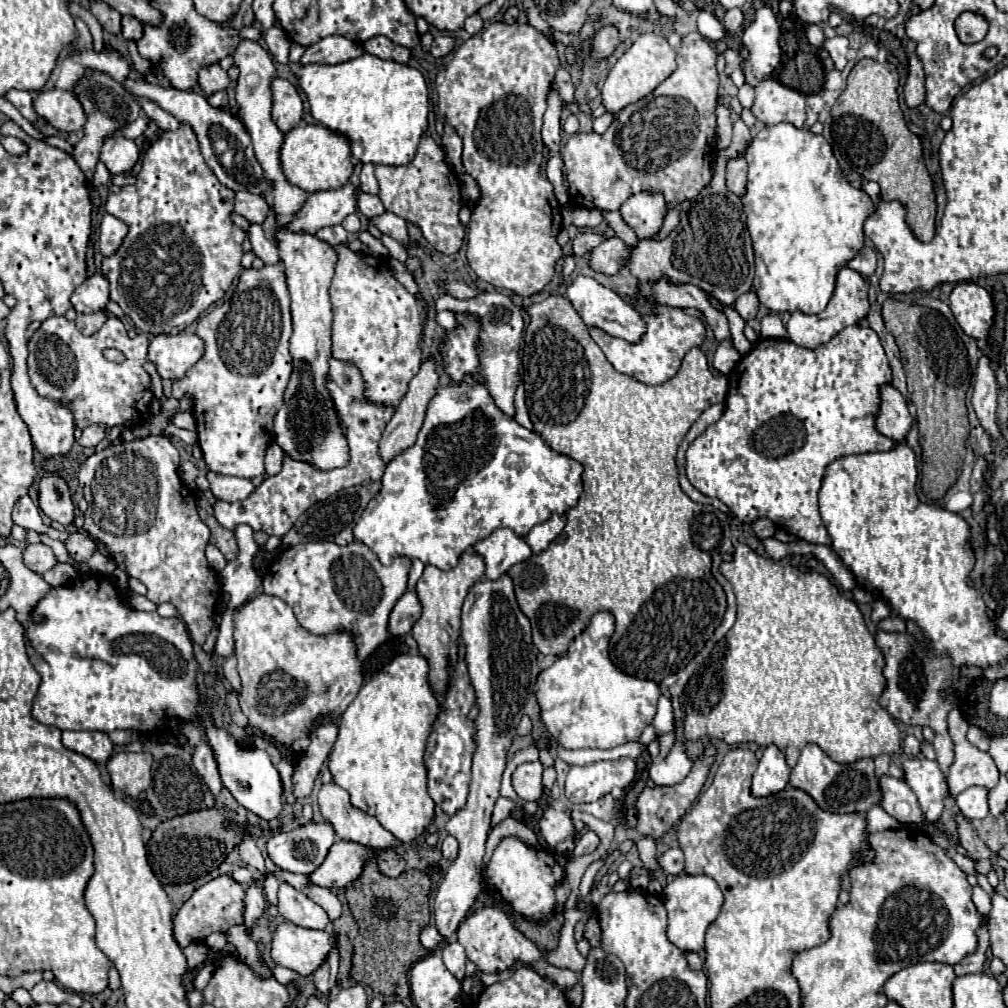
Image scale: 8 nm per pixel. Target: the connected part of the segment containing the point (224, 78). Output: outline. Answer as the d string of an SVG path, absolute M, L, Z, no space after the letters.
M213 64L213 66L205 66L201 72L199 72L199 86L201 90L205 92L205 96L211 96L219 90L225 90L229 86L229 76L227 72L219 66L219 64Z

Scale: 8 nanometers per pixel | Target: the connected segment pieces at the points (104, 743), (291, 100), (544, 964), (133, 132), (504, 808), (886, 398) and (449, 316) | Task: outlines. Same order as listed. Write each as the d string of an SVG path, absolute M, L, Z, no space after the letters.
M63 732L63 744L69 750L75 750L95 762L107 762L115 746L105 732Z
M283 78L273 80L273 120L281 132L293 130L303 120L303 100L297 88Z
M483 908L483 910L477 910L473 916L469 916L457 930L457 938L459 938L459 944L465 948L467 952L467 958L483 972L483 974L497 974L497 972L503 972L503 970L511 970L511 966L515 962L523 962L523 964L529 964L533 966L533 970L537 974L541 974L543 978L547 980L553 980L557 984L557 988L561 988L563 992L573 988L579 978L575 972L571 970L561 970L561 968L555 968L551 966L547 960L545 960L545 954L531 942L527 940L509 920L509 916L505 912L501 912L499 908Z
M141 112L141 116L123 130L123 136L127 136L127 138L137 138L137 136L141 136L141 134L147 130L149 122L151 122L151 118L147 118L147 116Z
M497 798L495 802L495 810L493 810L493 818L507 818L509 812L513 810L513 802L507 800L507 798Z
M885 384L881 390L877 430L889 436L893 442L903 442L907 432L911 430L911 414L907 402L891 384Z
M449 310L438 312L436 315L436 321L440 326L448 331L454 329L457 326L454 312Z

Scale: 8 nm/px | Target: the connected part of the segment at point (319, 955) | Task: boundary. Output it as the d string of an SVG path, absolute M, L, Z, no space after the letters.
M283 922L275 928L271 958L275 964L295 970L301 976L313 974L331 950L331 934Z

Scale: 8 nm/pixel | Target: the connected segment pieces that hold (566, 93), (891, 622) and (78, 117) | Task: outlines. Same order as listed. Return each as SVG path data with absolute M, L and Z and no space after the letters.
M559 68L559 70L557 70L555 80L553 80L553 88L561 94L561 98L563 98L565 102L573 102L573 92L575 92L575 88L573 88L571 76L569 76L569 72L567 72L565 68Z
M885 618L885 620L881 620L879 624L877 624L881 630L885 630L885 632L905 632L905 622L901 620L901 618Z
M49 90L41 92L35 100L35 110L41 118L45 118L51 126L55 126L61 132L77 132L85 126L87 116L77 102L77 96L73 90Z

